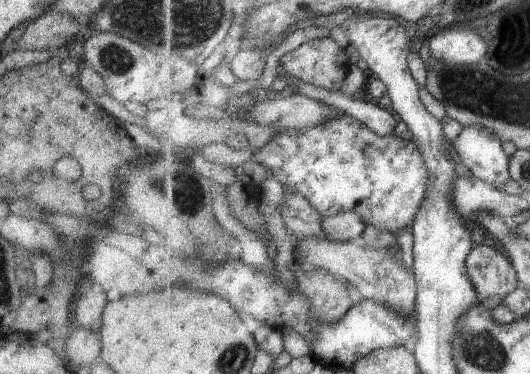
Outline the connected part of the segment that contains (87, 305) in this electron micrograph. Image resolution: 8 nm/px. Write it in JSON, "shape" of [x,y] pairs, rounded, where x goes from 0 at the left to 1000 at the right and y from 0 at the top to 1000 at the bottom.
{"shape":[[[174,759],[143,799],[140,824],[142,874],[185,885],[191,869],[191,834],[202,810],[200,789],[185,762]]]}

